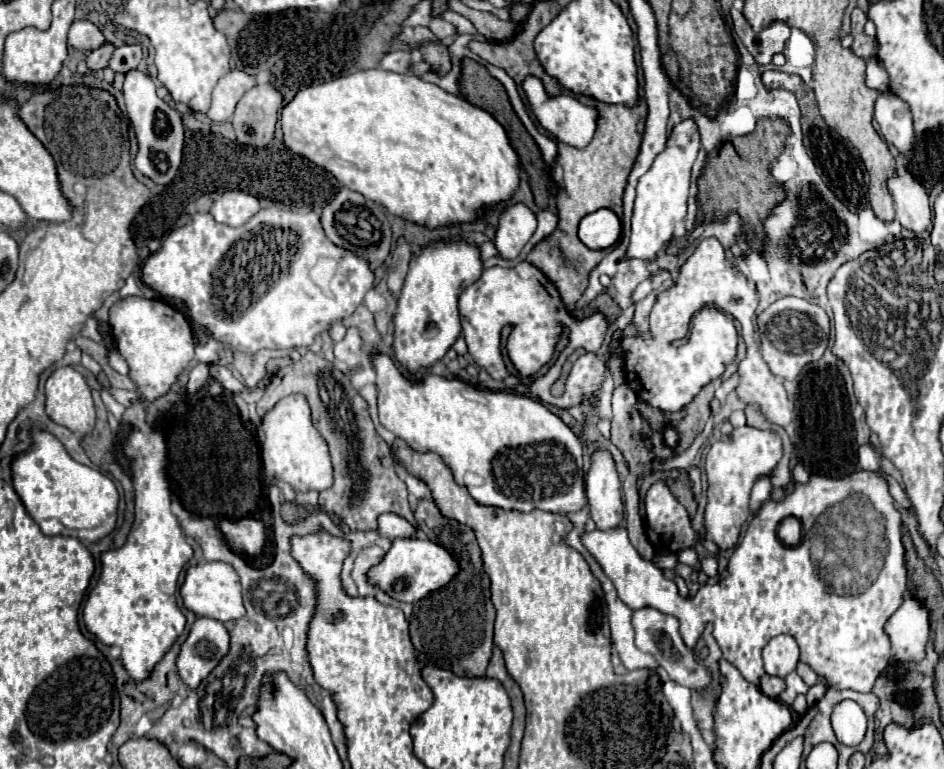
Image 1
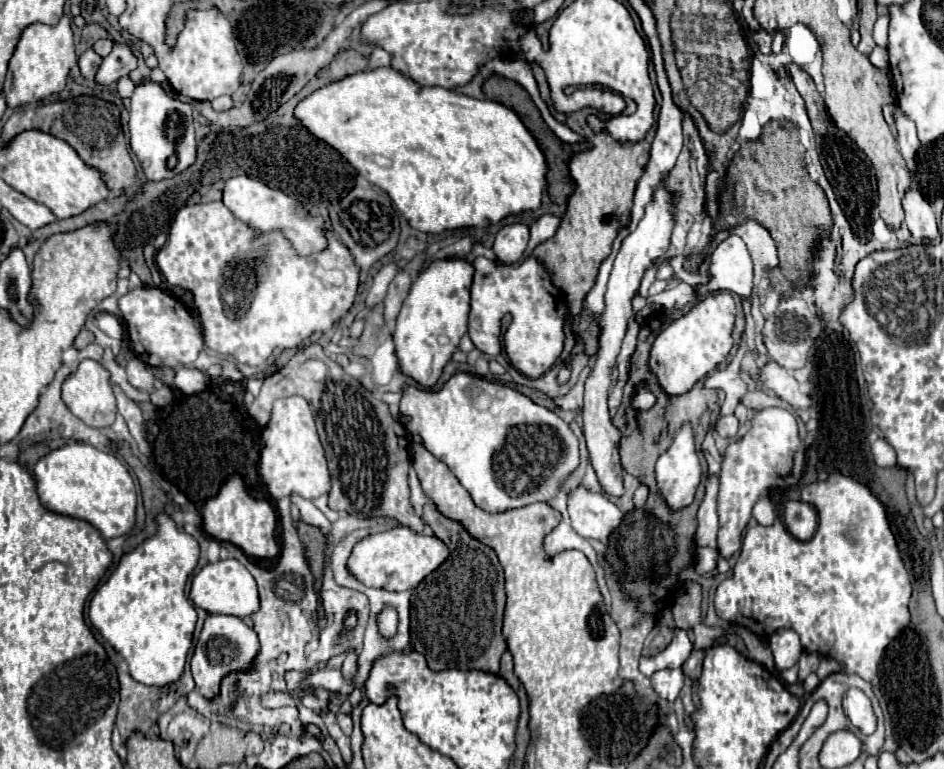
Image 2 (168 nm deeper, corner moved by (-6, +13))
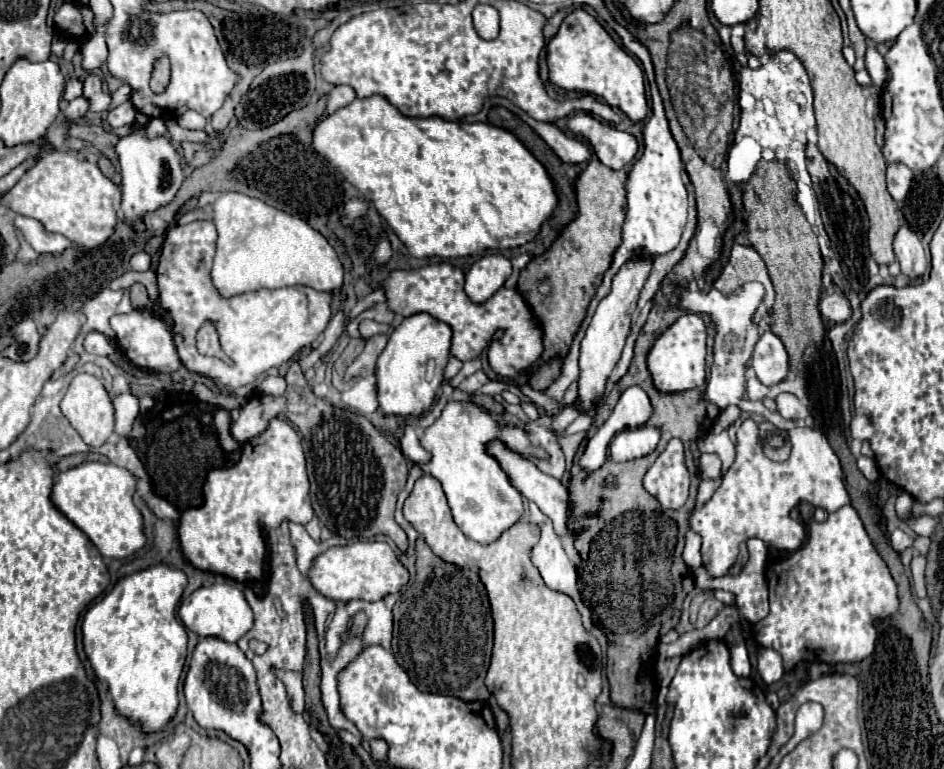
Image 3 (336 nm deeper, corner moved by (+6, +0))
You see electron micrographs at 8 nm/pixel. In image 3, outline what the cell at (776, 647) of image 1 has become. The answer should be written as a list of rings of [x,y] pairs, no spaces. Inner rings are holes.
[[[762,648],[758,652],[758,674],[762,676],[762,680],[766,684],[778,682],[784,676],[784,668],[782,668],[782,656],[776,650],[770,648]]]

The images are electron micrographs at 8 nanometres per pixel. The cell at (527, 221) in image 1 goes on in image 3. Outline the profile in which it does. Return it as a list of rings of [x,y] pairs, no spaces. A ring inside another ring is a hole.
[[[502,254],[482,256],[468,270],[464,290],[474,304],[484,304],[504,286],[510,274],[512,274],[512,264]]]

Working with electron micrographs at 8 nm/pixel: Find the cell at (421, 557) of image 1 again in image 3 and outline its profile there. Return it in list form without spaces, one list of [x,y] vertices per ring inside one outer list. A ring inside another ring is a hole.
[[[352,542],[346,546],[328,548],[324,554],[316,556],[308,570],[310,584],[330,600],[380,600],[392,592],[408,586],[408,570],[398,562],[396,554],[386,542]]]

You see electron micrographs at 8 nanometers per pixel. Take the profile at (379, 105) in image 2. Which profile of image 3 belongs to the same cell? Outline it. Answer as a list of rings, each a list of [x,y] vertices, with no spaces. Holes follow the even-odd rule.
[[[370,96],[370,98],[356,98],[352,104],[348,104],[346,108],[340,108],[336,114],[322,118],[318,122],[318,126],[314,128],[312,138],[314,138],[312,140],[314,148],[324,158],[328,158],[364,198],[374,202],[378,214],[388,222],[388,226],[396,232],[396,236],[402,240],[402,244],[408,248],[408,252],[414,258],[425,259],[430,258],[430,256],[440,256],[443,259],[464,258],[464,256],[480,256],[484,250],[508,250],[508,248],[524,246],[536,238],[536,234],[540,232],[540,226],[552,216],[552,212],[558,204],[558,196],[556,196],[554,184],[552,184],[546,168],[524,148],[524,144],[514,134],[510,134],[508,130],[496,128],[492,124],[448,122],[448,120],[442,120],[436,116],[432,116],[432,118],[406,118],[386,98]]]

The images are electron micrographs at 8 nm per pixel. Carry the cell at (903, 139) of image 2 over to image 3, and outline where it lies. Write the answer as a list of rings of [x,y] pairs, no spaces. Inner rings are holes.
[[[888,162],[888,170],[886,170],[886,184],[888,184],[888,192],[890,196],[900,204],[904,202],[904,198],[910,192],[912,186],[912,170],[904,164],[890,164]]]

